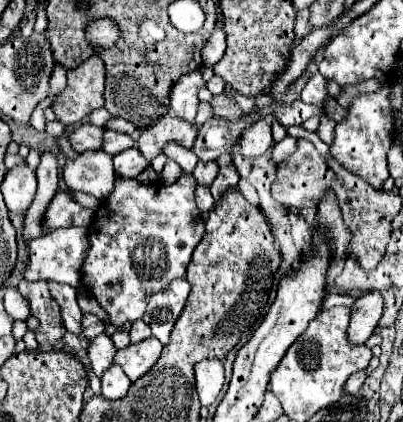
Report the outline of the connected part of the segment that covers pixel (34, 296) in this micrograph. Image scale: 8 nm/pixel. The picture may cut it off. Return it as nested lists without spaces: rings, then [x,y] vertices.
[[[23,279],[17,289],[29,301],[31,315],[39,319],[39,327],[35,331],[37,341],[47,343],[51,349],[61,349],[63,347],[63,335],[67,329],[63,325],[59,305],[47,289],[47,281],[31,283],[31,281]]]

